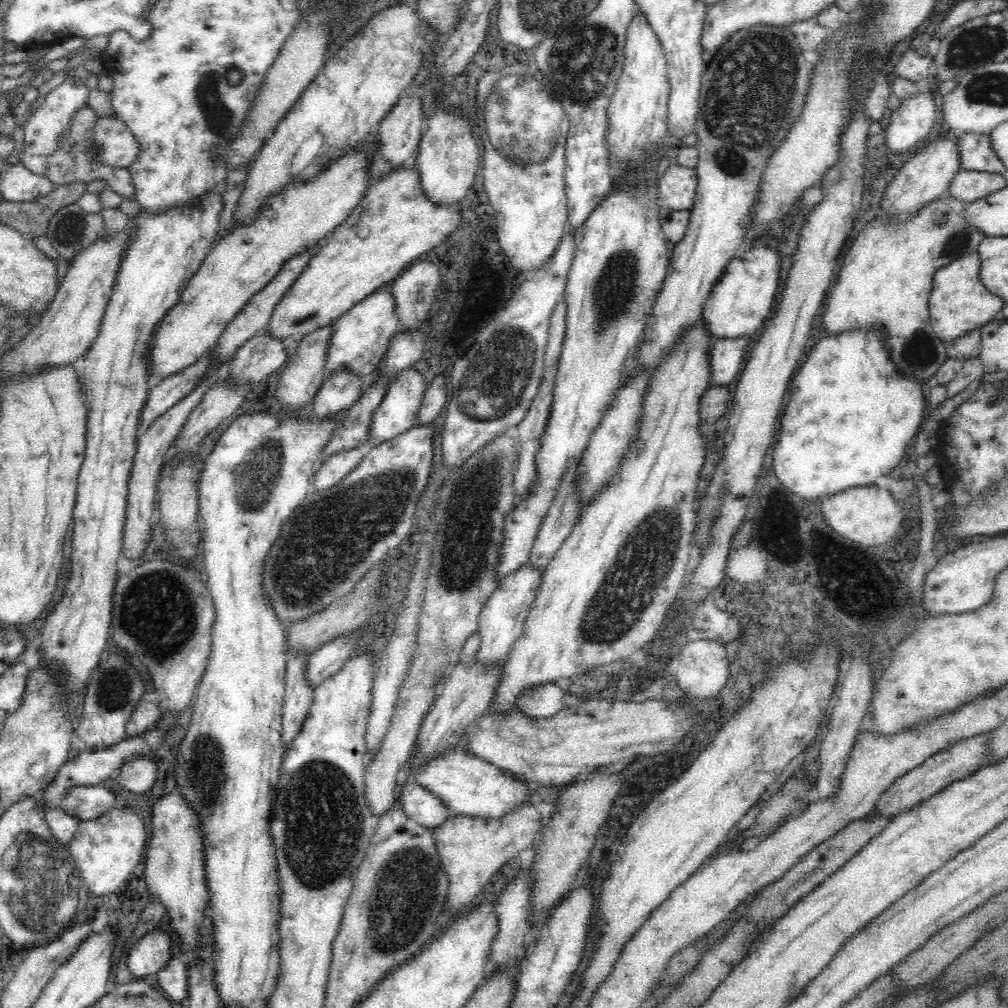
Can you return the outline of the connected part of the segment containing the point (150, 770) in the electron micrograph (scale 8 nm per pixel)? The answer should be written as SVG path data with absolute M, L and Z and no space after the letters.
M136 756L122 764L115 782L130 792L142 794L154 786L156 778L156 762L148 756Z

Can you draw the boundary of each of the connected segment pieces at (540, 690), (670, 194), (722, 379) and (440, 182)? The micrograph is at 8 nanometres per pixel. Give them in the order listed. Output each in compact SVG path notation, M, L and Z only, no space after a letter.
M554 682L534 687L520 695L517 710L529 717L550 718L569 703L567 692Z
M671 161L662 169L657 185L661 205L672 210L690 210L693 207L697 189L695 169Z
M722 338L710 344L708 365L710 365L710 386L732 386L744 364L749 338Z
M438 109L436 114L428 118L428 129L421 136L415 160L416 171L420 175L420 185L424 195L436 205L458 204L464 194L474 184L474 176L478 170L480 150L470 129L466 115L450 109Z

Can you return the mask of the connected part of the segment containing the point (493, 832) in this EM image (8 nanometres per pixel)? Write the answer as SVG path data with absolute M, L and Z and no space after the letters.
M526 804L506 814L500 820L454 816L448 817L440 826L432 828L440 865L449 881L446 904L450 904L452 910L470 904L474 896L482 892L482 888L506 862L515 858L520 850L532 846L532 840L540 828L541 820L542 816L534 810L534 806Z

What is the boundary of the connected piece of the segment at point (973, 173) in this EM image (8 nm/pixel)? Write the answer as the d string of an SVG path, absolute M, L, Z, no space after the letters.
M961 168L948 184L945 194L968 203L1004 187L1006 187L1004 175Z

